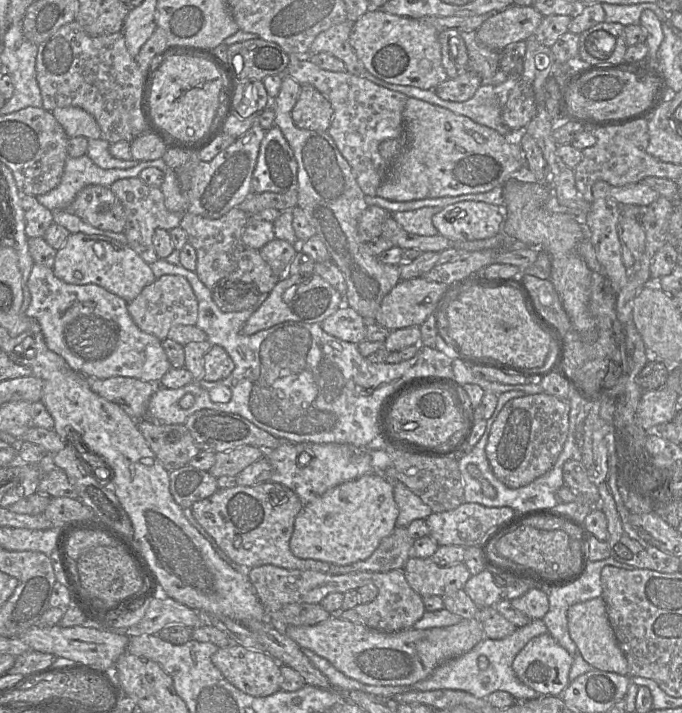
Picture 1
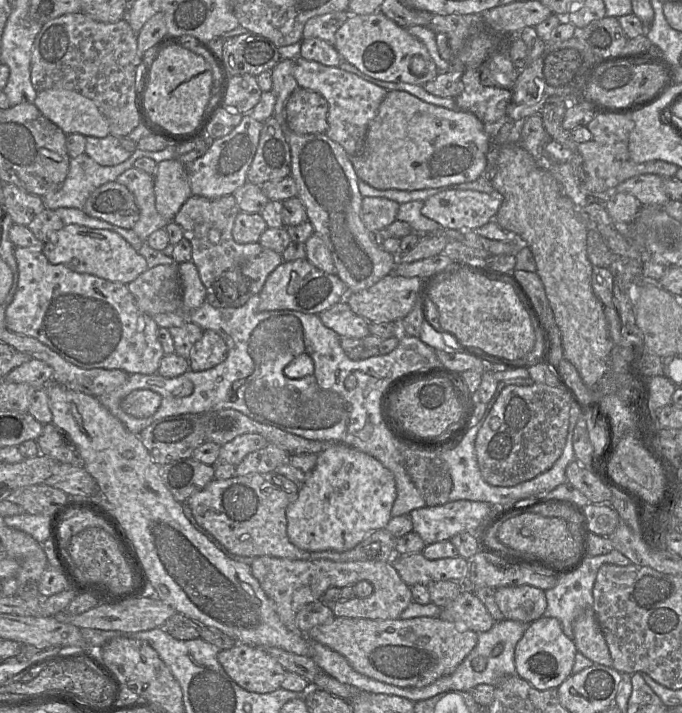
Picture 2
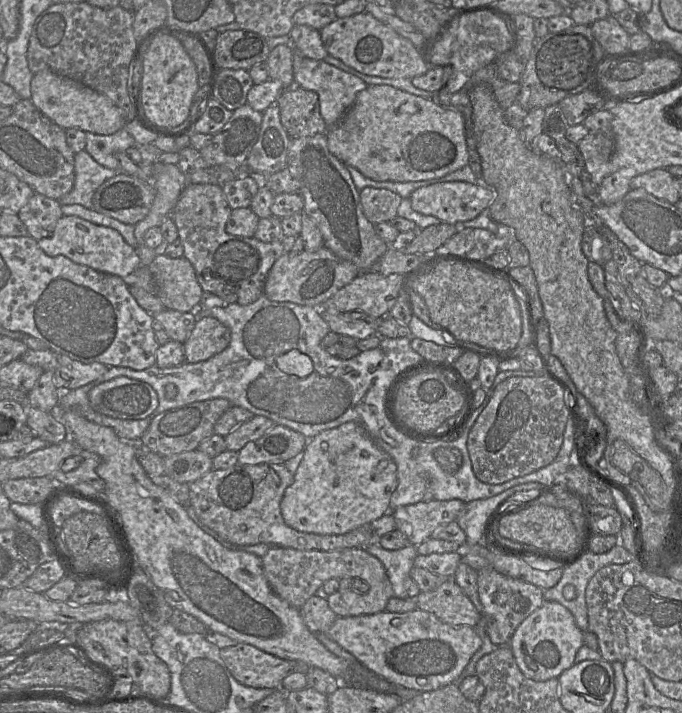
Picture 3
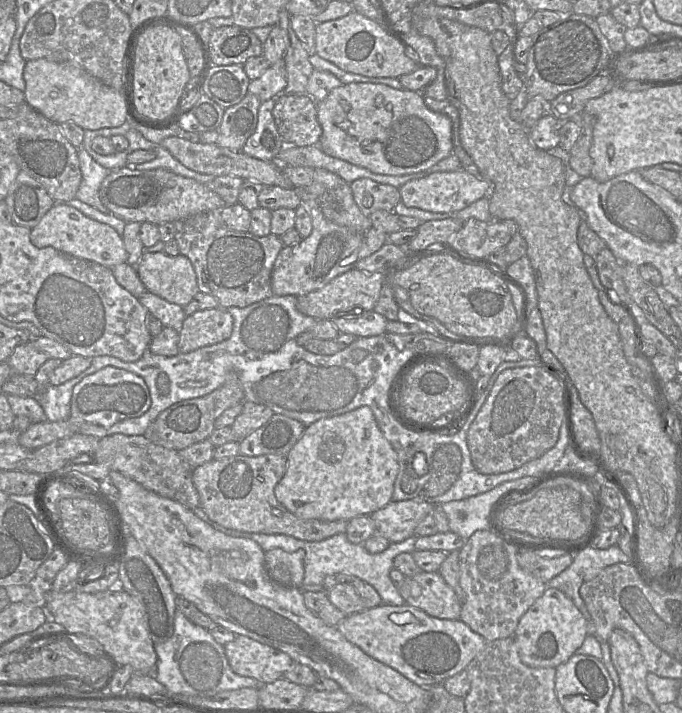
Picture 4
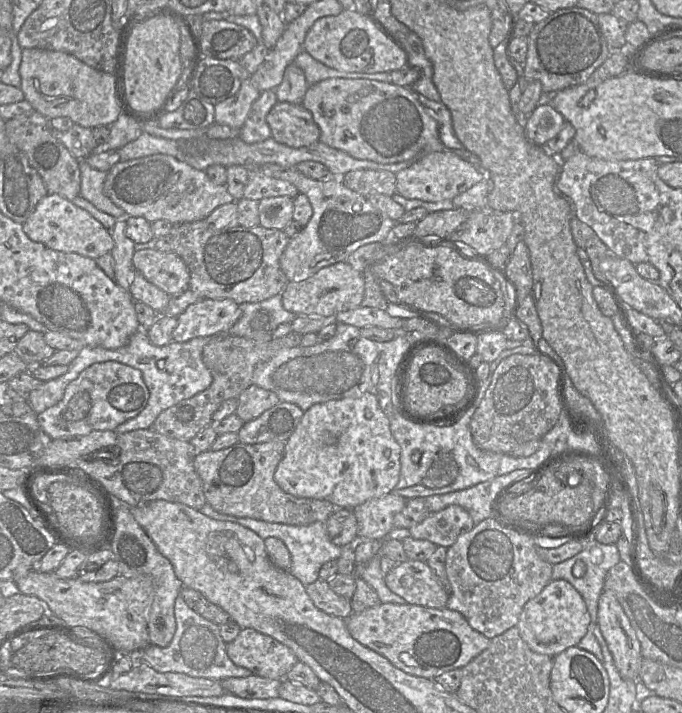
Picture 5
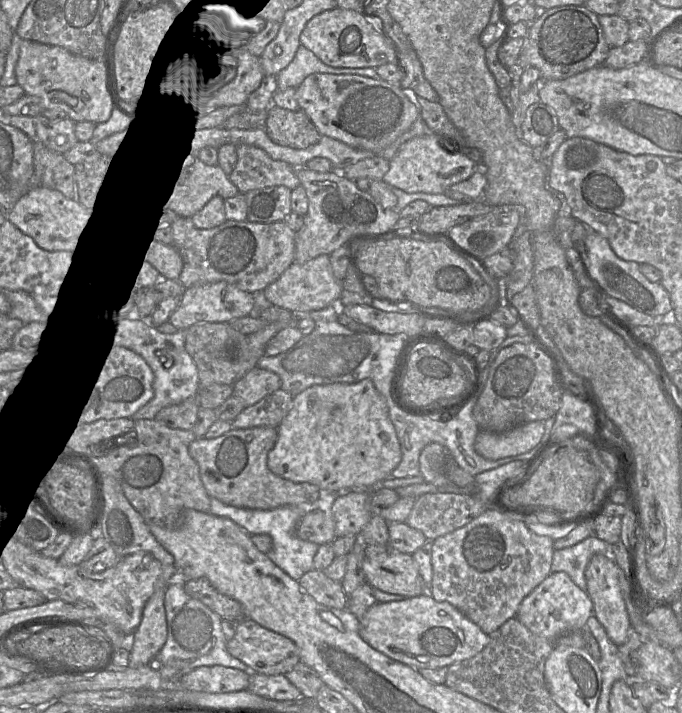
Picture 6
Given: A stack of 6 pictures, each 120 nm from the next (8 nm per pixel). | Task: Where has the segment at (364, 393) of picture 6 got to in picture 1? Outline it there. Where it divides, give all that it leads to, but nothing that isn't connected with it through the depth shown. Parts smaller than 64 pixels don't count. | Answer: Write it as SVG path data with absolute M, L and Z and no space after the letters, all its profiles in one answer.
M378 474L344 482L303 506L294 522L290 550L301 559L345 566L366 560L396 527L398 507L392 483Z

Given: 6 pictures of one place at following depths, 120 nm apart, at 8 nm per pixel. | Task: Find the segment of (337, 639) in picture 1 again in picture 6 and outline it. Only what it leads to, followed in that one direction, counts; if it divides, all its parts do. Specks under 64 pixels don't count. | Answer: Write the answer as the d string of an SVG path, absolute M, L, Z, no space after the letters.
M431 595L376 602L359 618L359 635L375 650L416 670L448 667L477 655L490 641L490 635L449 602L436 601Z

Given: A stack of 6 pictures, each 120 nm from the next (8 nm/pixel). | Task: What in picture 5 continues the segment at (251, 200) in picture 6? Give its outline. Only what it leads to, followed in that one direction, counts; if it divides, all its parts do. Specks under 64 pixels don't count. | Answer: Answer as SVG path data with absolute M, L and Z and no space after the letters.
M289 196L268 197L258 202L262 227L283 230L293 220L294 203Z

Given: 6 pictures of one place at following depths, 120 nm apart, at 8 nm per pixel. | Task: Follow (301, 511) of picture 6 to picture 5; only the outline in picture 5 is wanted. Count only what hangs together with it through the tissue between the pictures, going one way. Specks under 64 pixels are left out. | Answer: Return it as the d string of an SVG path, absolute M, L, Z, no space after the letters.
M206 503L200 510L209 518L230 521L242 525L256 533L263 541L273 537L281 540L291 555L291 565L288 572L297 578L304 586L314 583L319 579L319 571L323 564L329 561L337 561L341 556L342 547L335 545L329 539L326 526L322 522L315 522L307 526L295 526L279 523L269 523L251 518L239 518L226 514L221 514Z

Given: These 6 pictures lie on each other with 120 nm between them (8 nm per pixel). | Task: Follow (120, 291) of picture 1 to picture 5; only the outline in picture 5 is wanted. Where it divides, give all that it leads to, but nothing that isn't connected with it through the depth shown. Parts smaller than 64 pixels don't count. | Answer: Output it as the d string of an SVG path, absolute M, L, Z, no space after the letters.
M48 193L43 197L22 227L28 238L34 242L43 243L56 251L77 253L94 260L106 253L111 253L114 247L110 231L101 222L58 194Z

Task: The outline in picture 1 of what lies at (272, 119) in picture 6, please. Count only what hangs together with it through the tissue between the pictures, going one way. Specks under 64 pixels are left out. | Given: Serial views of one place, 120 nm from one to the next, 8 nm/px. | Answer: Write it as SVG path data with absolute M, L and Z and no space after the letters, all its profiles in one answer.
M303 84L291 115L298 128L327 131L332 121L333 107L315 87Z

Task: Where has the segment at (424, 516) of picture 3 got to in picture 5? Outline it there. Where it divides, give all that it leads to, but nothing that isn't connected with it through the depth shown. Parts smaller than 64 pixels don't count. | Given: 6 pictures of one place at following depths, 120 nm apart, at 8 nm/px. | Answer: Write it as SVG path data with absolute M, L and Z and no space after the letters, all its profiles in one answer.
M389 493L352 509L358 526L359 540L386 539L394 529L393 518L405 507L407 499Z

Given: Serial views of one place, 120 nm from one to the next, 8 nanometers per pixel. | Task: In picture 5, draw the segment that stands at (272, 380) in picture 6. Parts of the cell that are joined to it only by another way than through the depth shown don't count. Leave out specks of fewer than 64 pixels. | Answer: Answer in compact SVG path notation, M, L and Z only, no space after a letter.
M251 384L237 399L239 403L236 414L244 423L256 419L280 402L279 397L274 392L255 384Z

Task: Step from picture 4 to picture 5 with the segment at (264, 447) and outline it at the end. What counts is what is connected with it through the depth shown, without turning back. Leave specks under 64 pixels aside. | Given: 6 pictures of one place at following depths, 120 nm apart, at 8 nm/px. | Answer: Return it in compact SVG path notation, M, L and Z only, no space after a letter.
M279 402L256 419L244 423L238 431L239 441L258 444L271 441L286 442L303 417L304 411L289 402Z

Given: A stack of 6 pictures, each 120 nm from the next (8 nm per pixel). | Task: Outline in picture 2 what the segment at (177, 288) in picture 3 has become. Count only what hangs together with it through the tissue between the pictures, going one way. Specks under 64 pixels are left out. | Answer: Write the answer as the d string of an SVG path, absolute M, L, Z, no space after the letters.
M192 261L179 263L178 271L182 290L181 313L187 315L206 301L207 290L200 279L197 267Z

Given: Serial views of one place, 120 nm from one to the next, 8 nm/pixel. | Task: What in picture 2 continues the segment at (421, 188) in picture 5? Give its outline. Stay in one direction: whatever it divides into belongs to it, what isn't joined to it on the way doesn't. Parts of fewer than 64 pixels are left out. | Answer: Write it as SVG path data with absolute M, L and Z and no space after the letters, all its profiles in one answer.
M453 187L439 188L437 194L423 201L421 214L439 223L443 229L469 229L475 230L489 221L494 220L501 200L490 194L475 190L460 190Z

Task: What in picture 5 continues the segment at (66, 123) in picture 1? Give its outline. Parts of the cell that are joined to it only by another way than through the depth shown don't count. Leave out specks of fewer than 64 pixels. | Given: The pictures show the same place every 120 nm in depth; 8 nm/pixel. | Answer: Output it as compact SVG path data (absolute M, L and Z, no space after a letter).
M38 48L22 49L19 69L25 100L47 119L68 117L86 128L110 126L122 112L118 90L112 74L90 67L75 56Z

